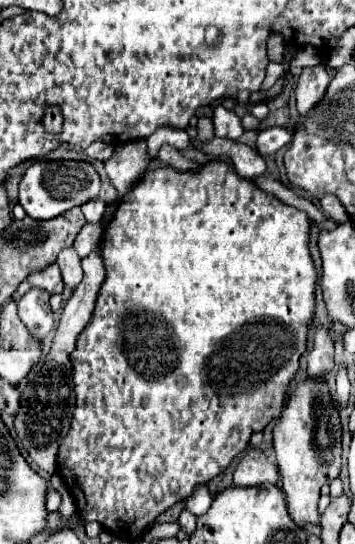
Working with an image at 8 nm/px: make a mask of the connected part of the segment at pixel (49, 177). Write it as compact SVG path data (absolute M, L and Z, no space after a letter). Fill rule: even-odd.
M57 160L57 162L35 162L27 168L27 172L19 184L18 203L25 212L35 220L51 220L59 214L71 210L73 206L81 206L87 200L99 194L99 174L89 162L75 160Z

